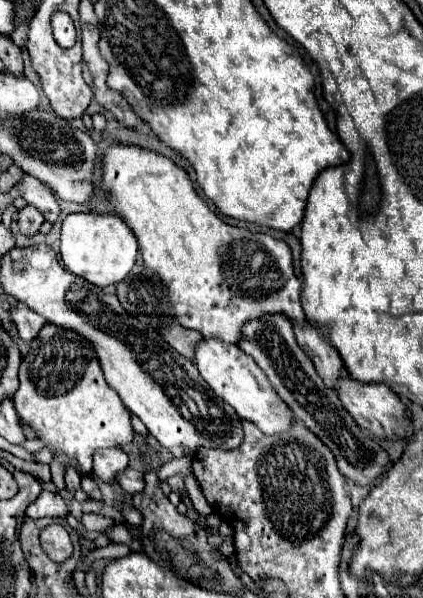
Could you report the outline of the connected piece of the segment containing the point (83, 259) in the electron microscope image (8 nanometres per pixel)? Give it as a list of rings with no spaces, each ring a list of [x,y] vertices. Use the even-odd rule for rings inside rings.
[[[72,213],[62,221],[60,255],[66,269],[96,287],[120,283],[134,267],[138,245],[120,217],[110,213]]]

